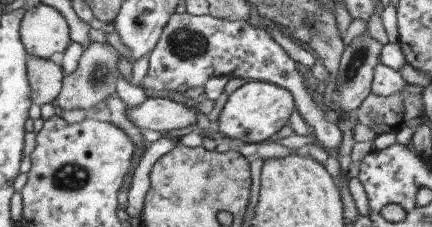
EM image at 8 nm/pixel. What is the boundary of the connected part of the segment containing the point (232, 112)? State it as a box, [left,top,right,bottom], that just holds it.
[213,81,295,143]

